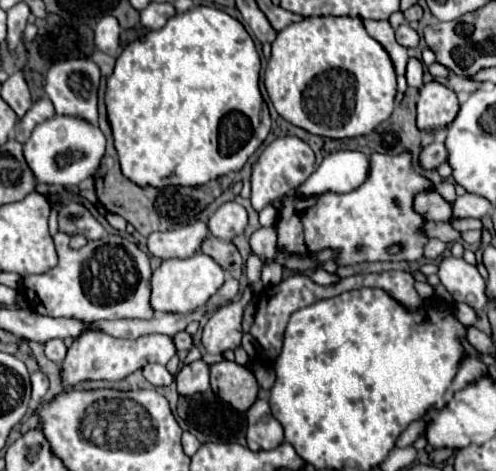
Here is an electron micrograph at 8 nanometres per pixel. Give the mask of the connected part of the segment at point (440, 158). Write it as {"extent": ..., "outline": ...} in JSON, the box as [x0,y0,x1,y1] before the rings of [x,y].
{"extent":[420,142,448,170],"outline":[[[432,142],[428,146],[424,146],[422,154],[420,154],[420,164],[430,170],[430,168],[438,168],[442,162],[446,162],[448,154],[446,154],[446,146],[442,142]]]}

